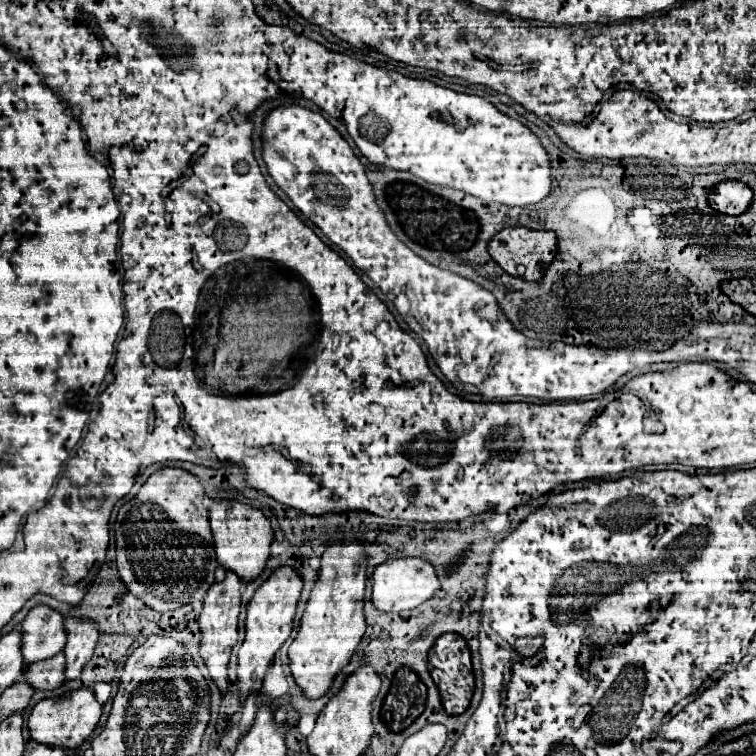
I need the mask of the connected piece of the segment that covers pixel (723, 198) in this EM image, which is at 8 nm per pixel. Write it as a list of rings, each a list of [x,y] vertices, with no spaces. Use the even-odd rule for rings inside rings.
[[[725,180],[717,182],[715,188],[709,192],[709,206],[721,214],[739,216],[749,208],[751,202],[751,188],[739,180]]]

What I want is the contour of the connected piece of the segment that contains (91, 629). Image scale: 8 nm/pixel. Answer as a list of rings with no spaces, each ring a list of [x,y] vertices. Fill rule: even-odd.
[[[65,618],[65,632],[67,632],[67,644],[65,644],[65,682],[75,680],[81,676],[83,666],[91,660],[93,650],[97,646],[99,632],[93,622],[89,620],[77,620],[77,618]]]

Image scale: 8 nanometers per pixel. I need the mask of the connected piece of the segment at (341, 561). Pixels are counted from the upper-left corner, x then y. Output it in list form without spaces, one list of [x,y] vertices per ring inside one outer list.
[[[341,542],[327,546],[321,558],[321,574],[311,590],[305,614],[295,642],[289,646],[289,668],[297,686],[309,700],[317,700],[329,692],[335,676],[349,664],[357,644],[365,634],[363,594],[367,556],[363,544]]]

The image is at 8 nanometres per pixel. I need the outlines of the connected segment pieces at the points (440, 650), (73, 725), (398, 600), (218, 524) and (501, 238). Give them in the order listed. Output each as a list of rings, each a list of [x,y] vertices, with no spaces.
[[[459,634],[439,636],[435,640],[435,644],[431,646],[431,650],[429,650],[427,668],[429,668],[429,674],[431,674],[433,682],[439,688],[445,712],[449,712],[449,716],[463,714],[469,708],[473,688],[475,688],[475,678],[473,678],[473,668],[471,668],[471,654],[469,654],[467,642]]]
[[[81,688],[73,690],[67,698],[47,698],[41,700],[29,714],[27,728],[35,742],[45,746],[59,746],[59,748],[79,748],[97,728],[101,718],[101,704],[95,700],[93,690]]]
[[[395,558],[375,568],[371,602],[381,612],[403,612],[427,602],[435,590],[439,590],[439,580],[435,568],[429,562],[421,558]]]
[[[213,500],[209,508],[209,524],[213,532],[213,548],[217,562],[239,576],[243,582],[255,580],[269,560],[269,546],[273,542],[273,530],[261,510],[239,504],[235,500]]]
[[[509,226],[503,228],[501,232],[497,232],[491,240],[489,240],[489,254],[491,258],[511,276],[517,276],[517,266],[525,266],[525,280],[539,280],[543,276],[543,268],[541,266],[549,266],[553,256],[557,252],[557,236],[555,232],[549,230],[531,230],[531,228],[521,228],[521,226]]]

